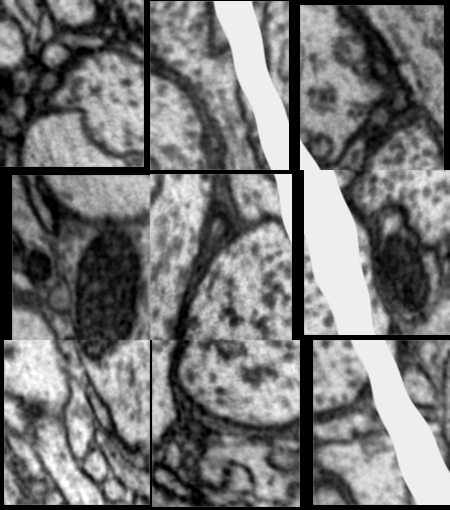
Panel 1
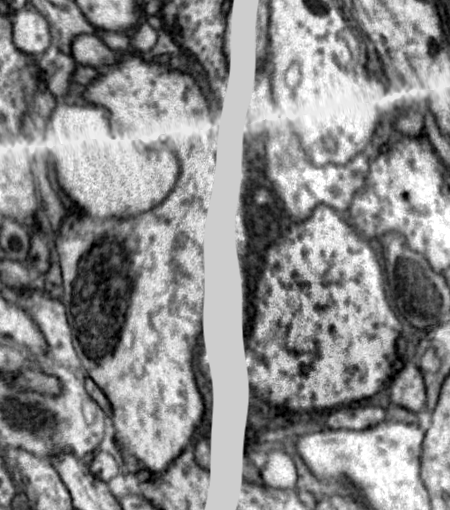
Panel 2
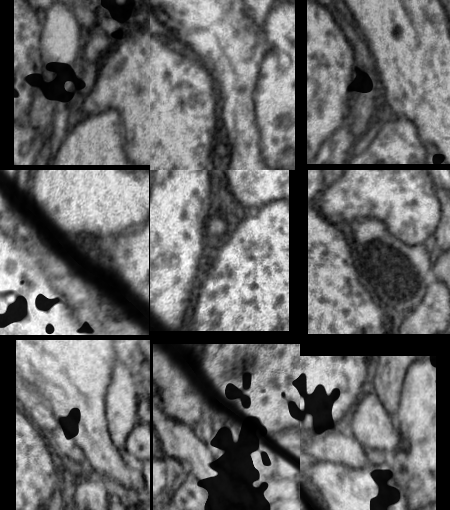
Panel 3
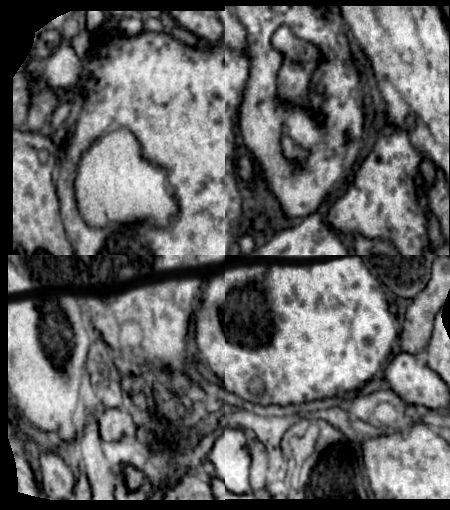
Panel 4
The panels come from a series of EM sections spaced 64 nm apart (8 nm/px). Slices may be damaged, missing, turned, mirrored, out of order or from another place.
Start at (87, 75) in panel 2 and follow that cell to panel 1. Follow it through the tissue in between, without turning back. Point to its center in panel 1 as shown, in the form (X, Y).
(49, 79)

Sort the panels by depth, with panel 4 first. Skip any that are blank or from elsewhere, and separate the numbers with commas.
4, 3, 1, 2

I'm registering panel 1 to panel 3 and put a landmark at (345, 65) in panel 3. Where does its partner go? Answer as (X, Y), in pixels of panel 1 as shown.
(354, 64)

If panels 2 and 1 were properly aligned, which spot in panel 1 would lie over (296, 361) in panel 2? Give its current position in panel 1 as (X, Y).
(241, 367)

